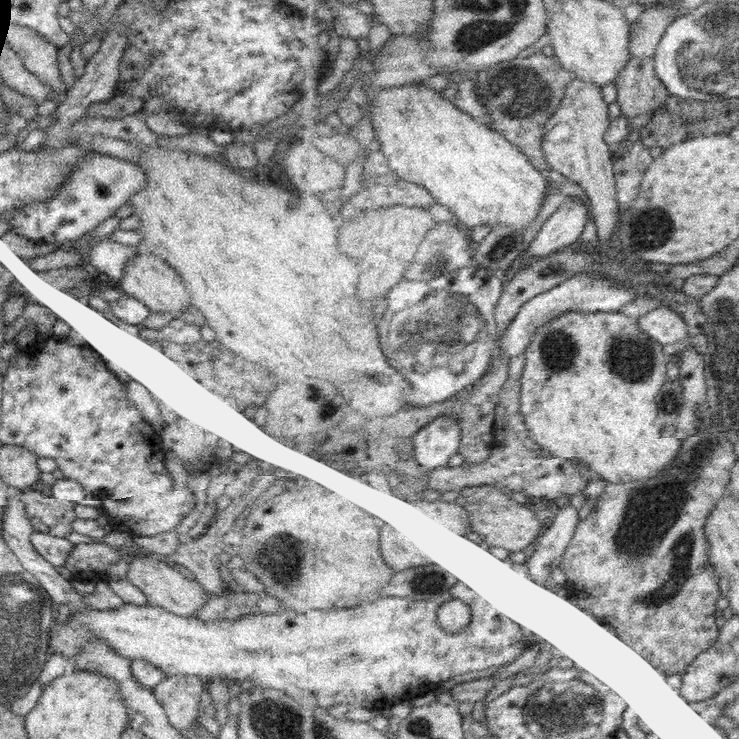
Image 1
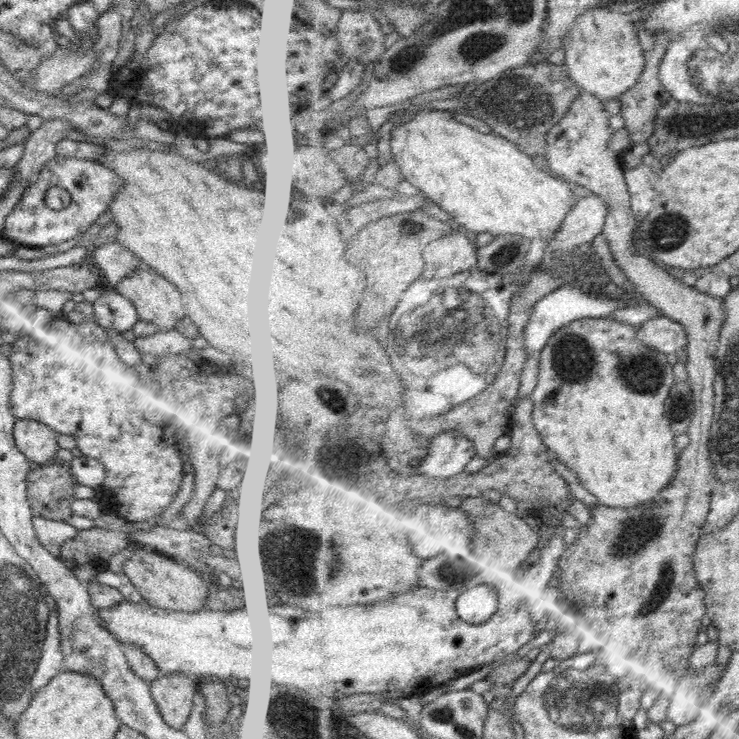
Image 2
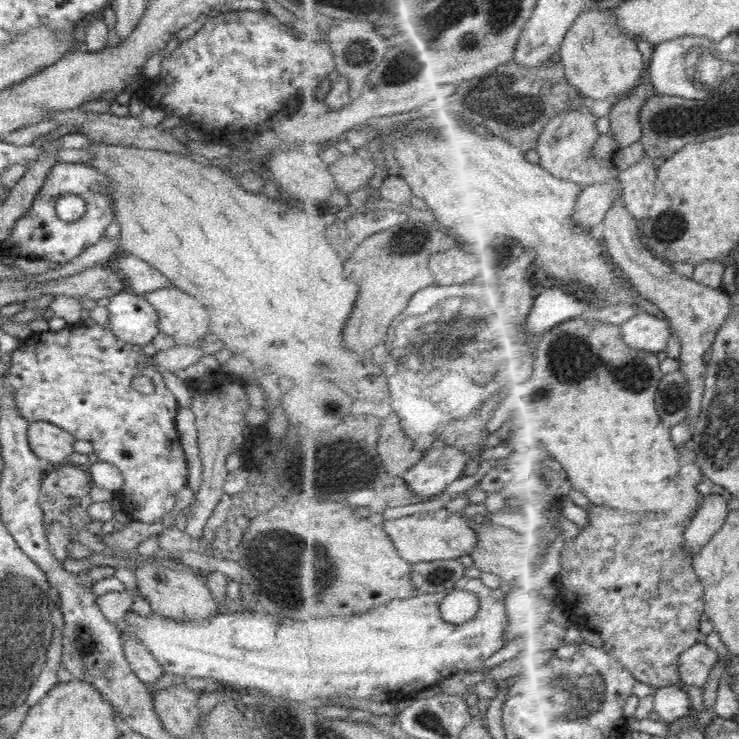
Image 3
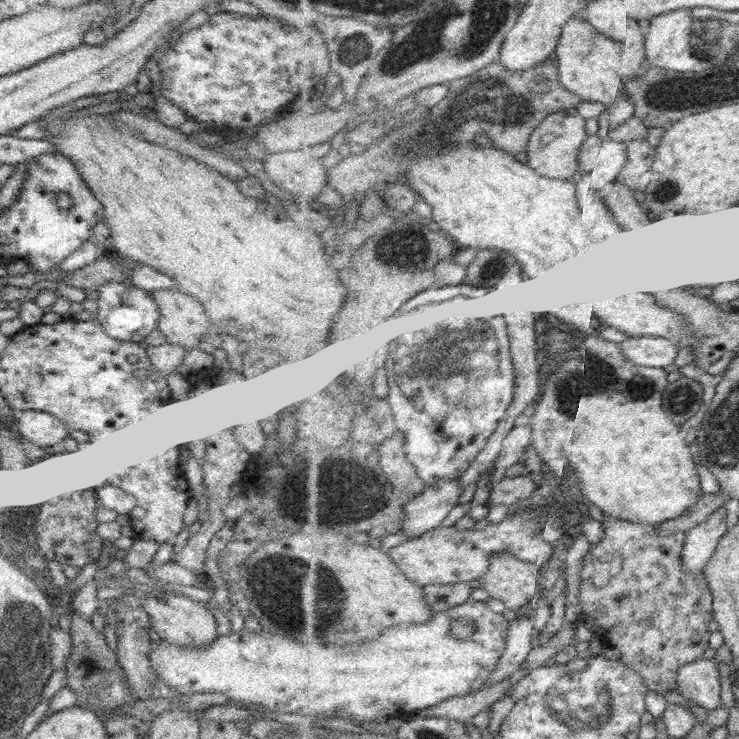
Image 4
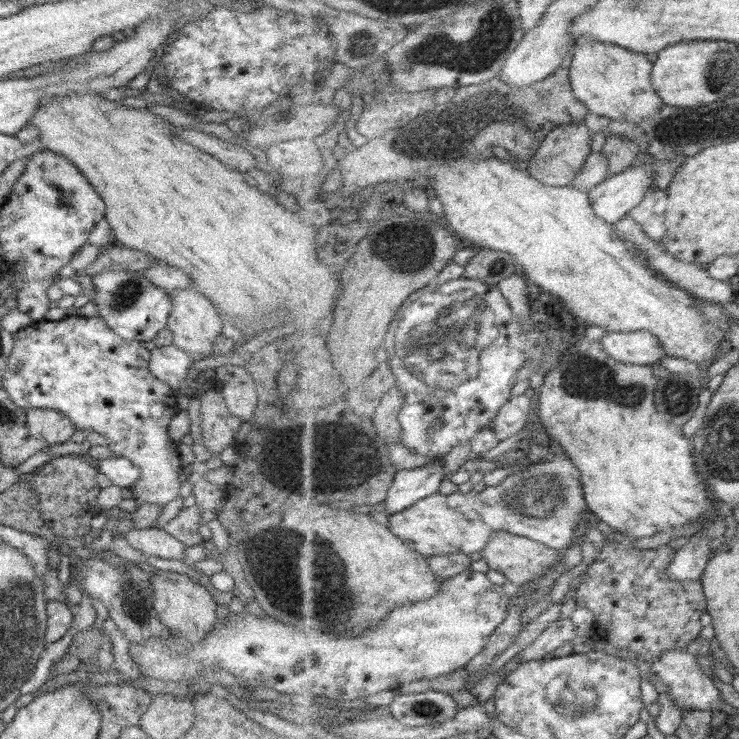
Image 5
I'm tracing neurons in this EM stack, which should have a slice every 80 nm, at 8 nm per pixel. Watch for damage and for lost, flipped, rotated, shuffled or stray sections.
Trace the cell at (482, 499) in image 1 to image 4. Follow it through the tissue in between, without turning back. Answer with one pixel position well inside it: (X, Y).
(515, 582)

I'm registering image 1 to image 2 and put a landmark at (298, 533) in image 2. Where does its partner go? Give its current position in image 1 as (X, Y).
(285, 538)

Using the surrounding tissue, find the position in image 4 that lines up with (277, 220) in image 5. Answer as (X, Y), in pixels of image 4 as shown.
(274, 229)

